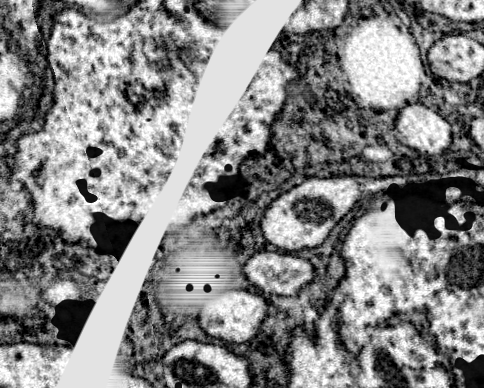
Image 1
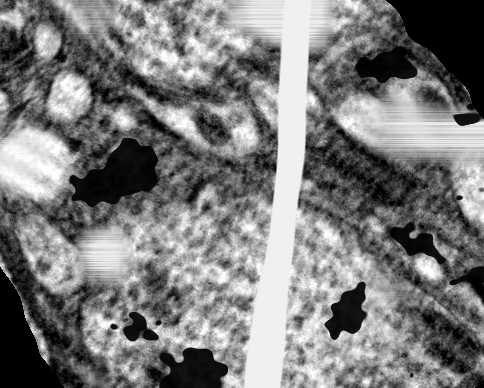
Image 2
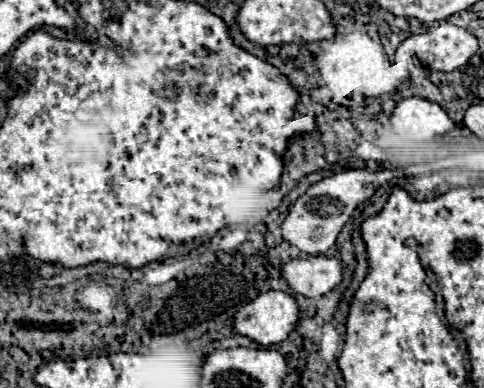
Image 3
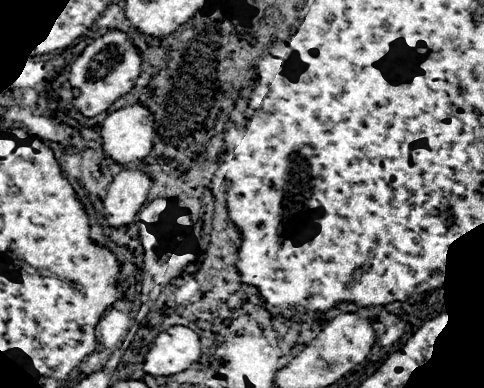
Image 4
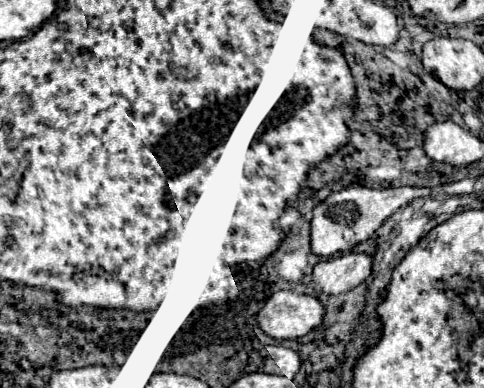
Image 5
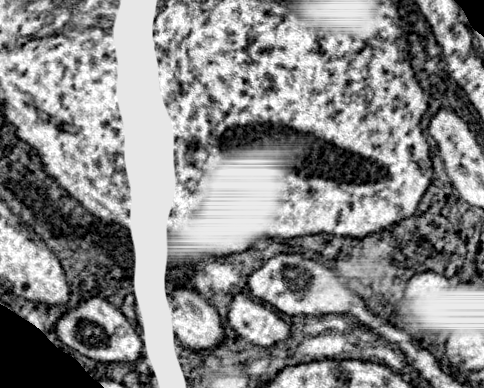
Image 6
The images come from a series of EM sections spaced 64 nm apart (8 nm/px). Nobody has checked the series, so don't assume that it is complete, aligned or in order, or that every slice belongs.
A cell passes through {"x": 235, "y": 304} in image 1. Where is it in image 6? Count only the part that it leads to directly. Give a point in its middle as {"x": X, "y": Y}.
{"x": 196, "y": 324}

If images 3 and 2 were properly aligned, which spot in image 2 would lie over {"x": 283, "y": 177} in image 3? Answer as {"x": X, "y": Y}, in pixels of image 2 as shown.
{"x": 210, "y": 174}

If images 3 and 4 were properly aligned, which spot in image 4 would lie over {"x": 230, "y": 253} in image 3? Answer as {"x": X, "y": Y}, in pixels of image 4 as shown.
{"x": 208, "y": 144}

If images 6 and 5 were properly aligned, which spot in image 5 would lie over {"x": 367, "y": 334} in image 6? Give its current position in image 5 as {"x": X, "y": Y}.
{"x": 435, "y": 205}

